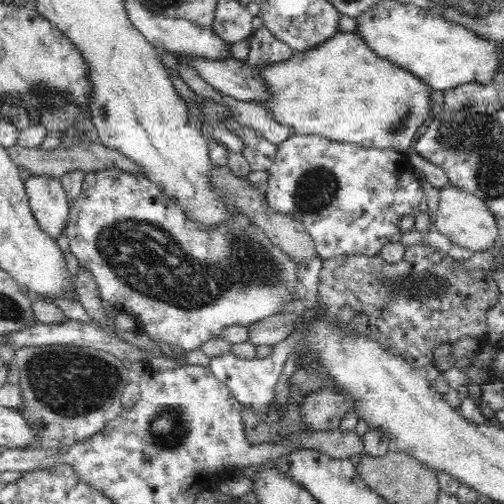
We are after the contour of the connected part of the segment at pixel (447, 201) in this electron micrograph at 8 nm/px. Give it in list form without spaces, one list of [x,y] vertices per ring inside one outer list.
[[[452,185],[440,190],[437,216],[434,229],[448,237],[452,243],[472,251],[472,254],[486,252],[500,245],[501,235],[496,216],[484,201],[468,192],[460,191]]]

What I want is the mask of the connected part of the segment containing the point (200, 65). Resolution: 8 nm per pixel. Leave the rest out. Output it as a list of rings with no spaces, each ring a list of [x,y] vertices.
[[[172,53],[178,64],[187,64],[193,68],[206,83],[222,95],[246,102],[260,102],[268,98],[264,79],[256,75],[253,66],[243,61],[232,57],[208,58]]]

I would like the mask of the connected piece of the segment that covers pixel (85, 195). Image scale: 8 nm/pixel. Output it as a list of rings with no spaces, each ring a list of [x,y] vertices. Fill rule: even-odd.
[[[116,168],[105,169],[104,171],[94,171],[88,173],[83,183],[81,194],[71,203],[69,213],[69,222],[65,228],[69,243],[69,251],[72,253],[78,262],[79,271],[88,271],[93,276],[93,280],[98,286],[101,300],[112,302],[114,308],[118,311],[125,312],[133,316],[138,323],[136,333],[146,334],[154,341],[154,344],[163,348],[166,352],[170,352],[171,348],[178,347],[185,350],[187,353],[191,350],[199,348],[200,344],[207,340],[212,340],[216,334],[232,325],[252,324],[258,320],[268,318],[272,313],[280,313],[284,308],[293,306],[298,298],[303,298],[304,288],[298,282],[300,268],[290,261],[289,256],[280,251],[276,245],[272,244],[264,232],[253,223],[248,216],[238,211],[238,220],[232,224],[226,224],[214,232],[209,232],[205,228],[201,228],[201,224],[193,224],[183,212],[180,206],[177,206],[176,201],[165,196],[150,180],[145,176],[134,175],[125,171],[120,171]],[[216,272],[222,274],[222,280],[216,278]]]

